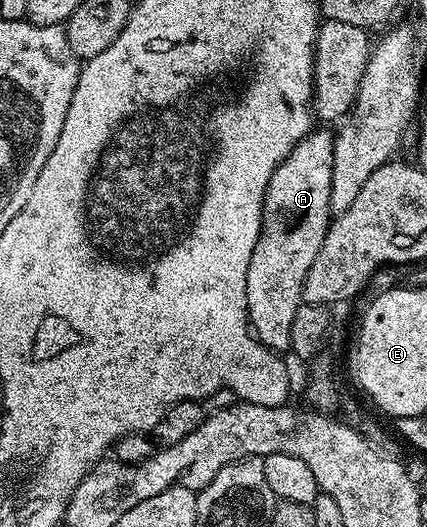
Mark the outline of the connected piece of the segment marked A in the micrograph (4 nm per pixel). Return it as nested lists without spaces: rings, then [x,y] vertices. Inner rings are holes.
[[[312,129],[279,162],[265,188],[263,227],[249,256],[245,296],[252,335],[276,352],[290,351],[293,316],[297,316],[297,308],[303,302],[303,283],[327,235],[332,217],[329,188],[333,180],[334,147],[332,131]]]

